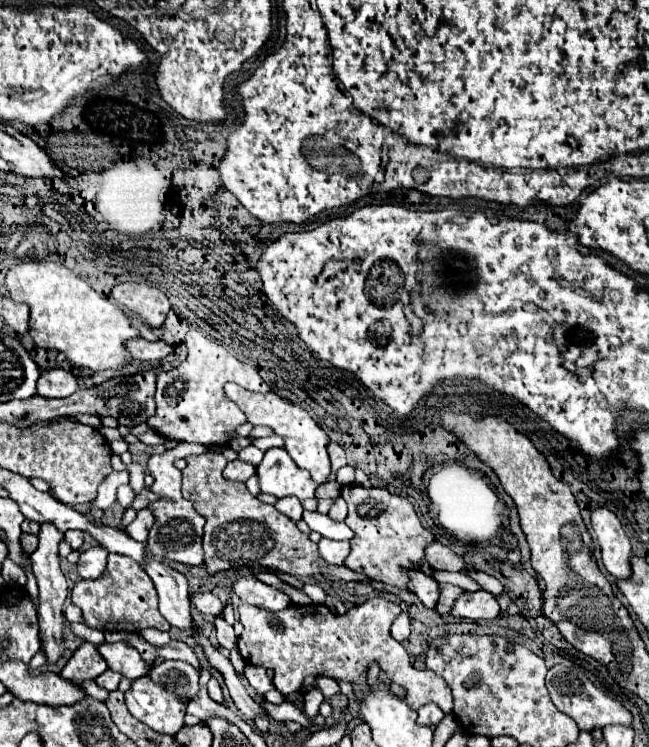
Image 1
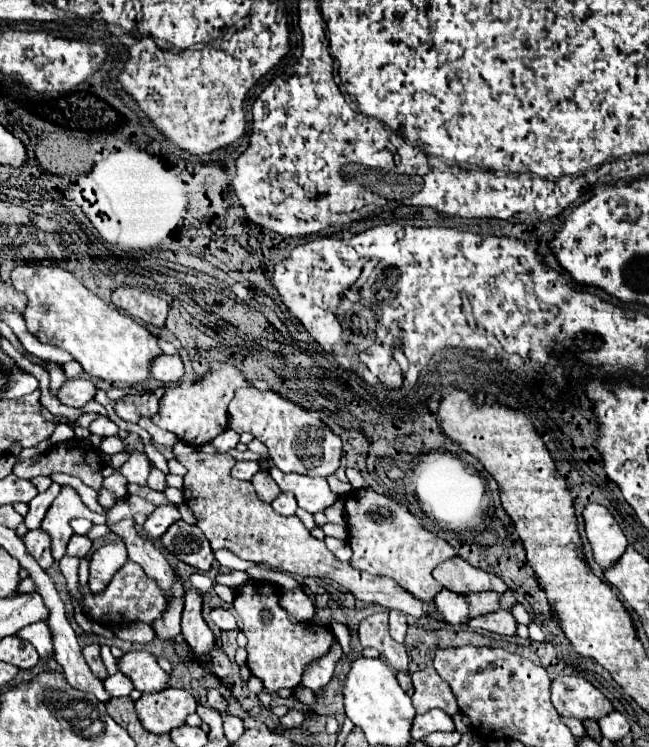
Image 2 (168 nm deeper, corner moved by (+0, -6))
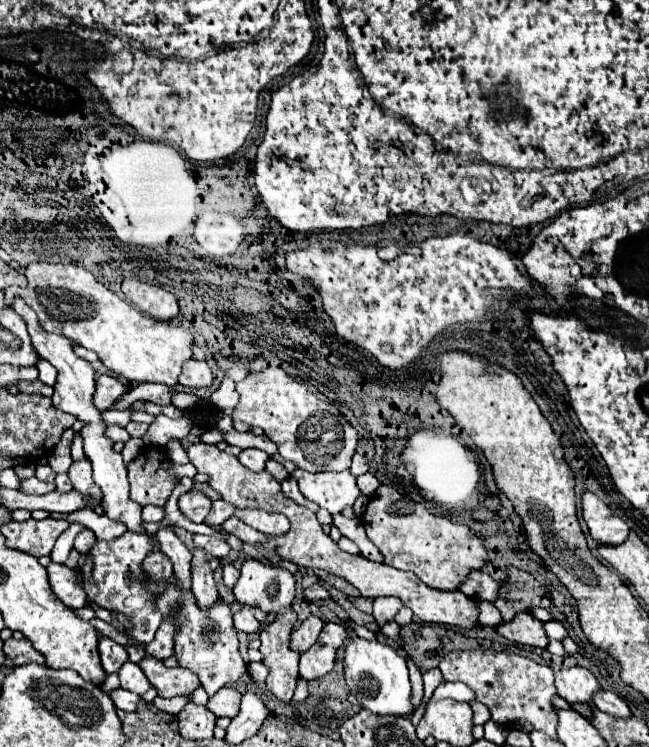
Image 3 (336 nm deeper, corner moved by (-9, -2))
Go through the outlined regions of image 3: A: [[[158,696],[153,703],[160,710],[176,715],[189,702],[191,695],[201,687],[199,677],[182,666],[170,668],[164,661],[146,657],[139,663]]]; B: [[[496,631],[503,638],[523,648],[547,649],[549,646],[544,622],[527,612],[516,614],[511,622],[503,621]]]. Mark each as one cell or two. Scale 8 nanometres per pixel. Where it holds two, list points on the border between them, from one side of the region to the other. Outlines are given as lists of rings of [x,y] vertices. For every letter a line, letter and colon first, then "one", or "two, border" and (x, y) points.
A: two, border (158, 695), (162, 697), (180, 695), (189, 697)
B: one

